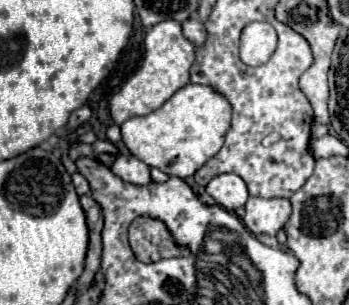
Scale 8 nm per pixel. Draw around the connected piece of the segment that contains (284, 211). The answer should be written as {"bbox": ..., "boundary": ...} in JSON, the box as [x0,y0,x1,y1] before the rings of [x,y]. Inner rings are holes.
{"bbox":[244,196,292,236],"boundary":[[[250,196],[246,202],[246,214],[244,214],[244,224],[254,232],[254,234],[270,234],[276,236],[276,232],[286,224],[290,218],[292,206],[290,200],[286,198],[258,198]]]}

